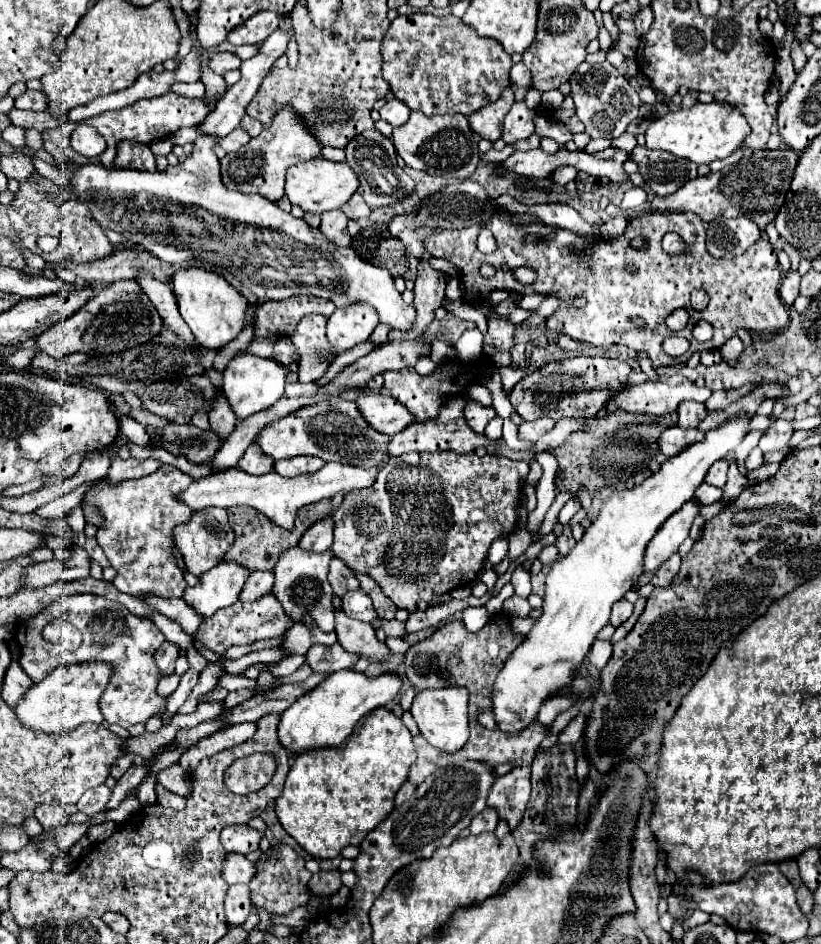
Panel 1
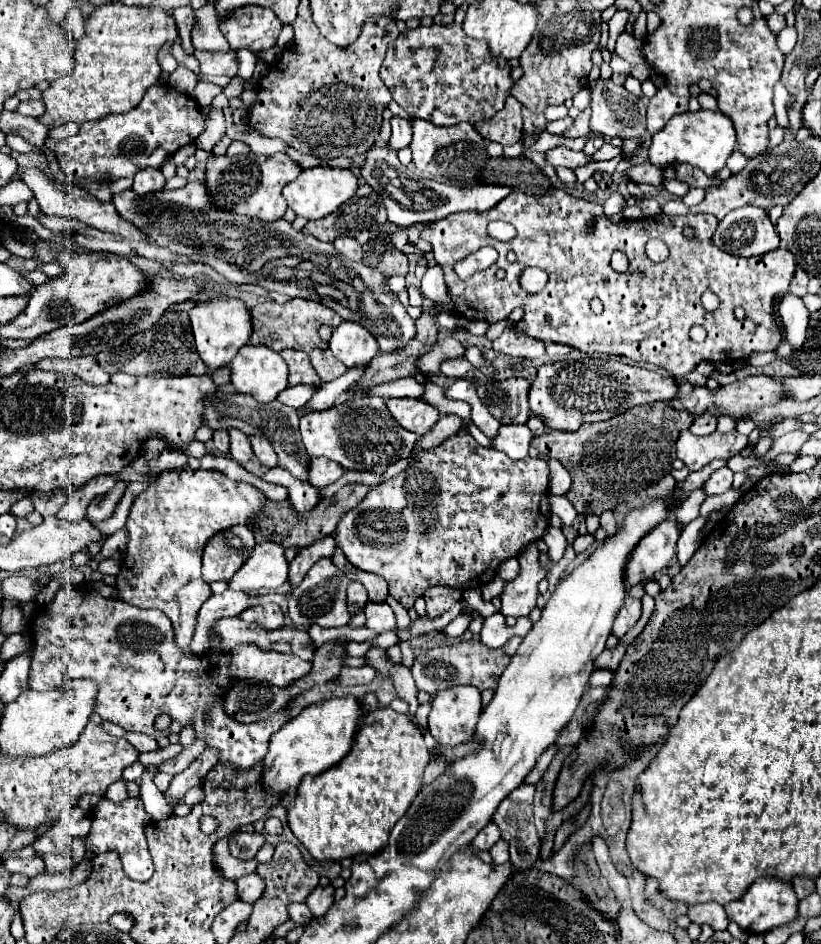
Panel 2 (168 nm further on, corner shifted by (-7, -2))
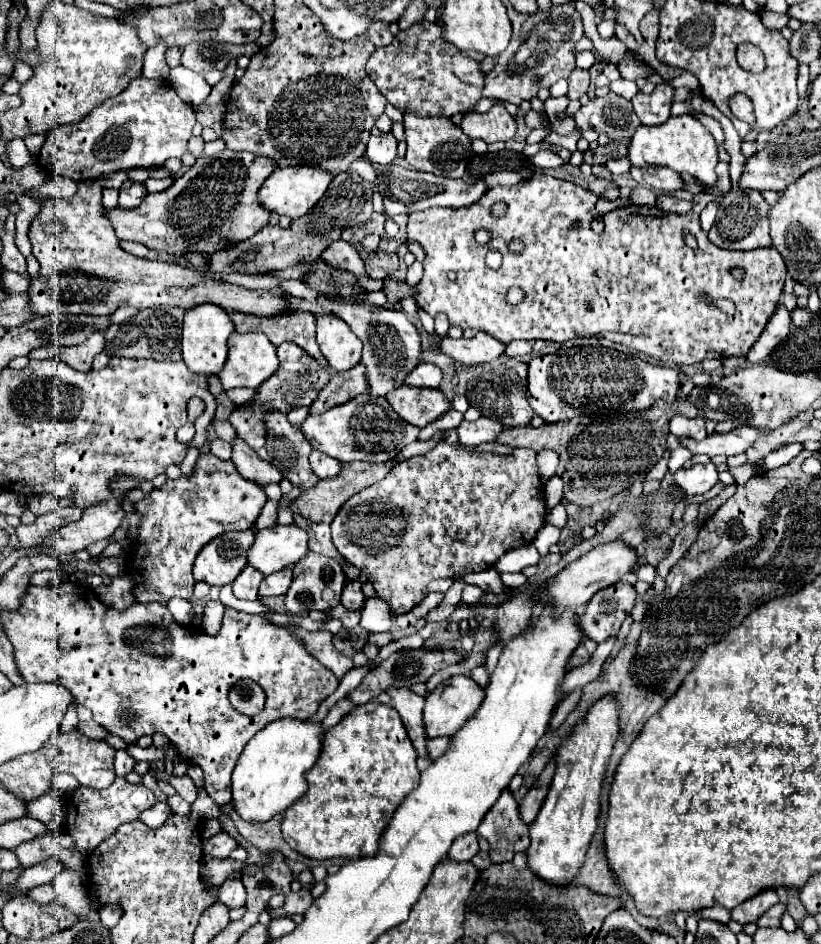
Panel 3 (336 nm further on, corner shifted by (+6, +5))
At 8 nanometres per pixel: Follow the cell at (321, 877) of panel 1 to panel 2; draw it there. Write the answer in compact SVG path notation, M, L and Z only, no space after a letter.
M326 885L326 887L316 887L316 889L308 895L308 899L306 899L306 905L308 905L312 917L316 917L316 919L318 919L318 917L324 917L332 903L334 903L334 889L332 889L330 885Z

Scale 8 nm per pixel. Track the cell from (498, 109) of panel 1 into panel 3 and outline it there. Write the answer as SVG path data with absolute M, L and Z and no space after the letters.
M501 102L493 104L489 112L467 112L461 122L461 130L469 138L481 138L485 142L507 142L515 136L515 120Z

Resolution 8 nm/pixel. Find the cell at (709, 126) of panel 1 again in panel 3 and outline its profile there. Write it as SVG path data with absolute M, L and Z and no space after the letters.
M691 114L671 116L659 126L639 126L631 138L627 158L633 166L667 166L675 172L691 174L705 186L715 186L717 182L717 144L701 120Z

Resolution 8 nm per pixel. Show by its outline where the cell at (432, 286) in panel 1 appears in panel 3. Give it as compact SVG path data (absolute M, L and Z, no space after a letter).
M357 364L345 372L337 372L331 376L329 384L319 392L317 400L311 404L311 414L319 414L327 408L343 404L365 390L369 390L369 382L365 380L363 364Z

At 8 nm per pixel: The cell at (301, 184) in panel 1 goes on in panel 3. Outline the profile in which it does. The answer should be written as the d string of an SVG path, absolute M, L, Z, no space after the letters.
M297 166L297 168L277 168L261 186L259 190L259 202L269 208L275 210L277 214L285 214L289 218L299 218L303 214L307 214L307 210L311 210L317 200L327 192L329 184L333 180L331 172L325 172L323 168L313 168L313 166Z

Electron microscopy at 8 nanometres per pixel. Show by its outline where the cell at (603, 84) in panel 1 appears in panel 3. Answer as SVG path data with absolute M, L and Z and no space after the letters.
M615 92L589 100L585 106L579 108L573 120L577 122L577 128L595 130L609 136L611 140L631 138L641 124L639 118L633 116L631 102Z

